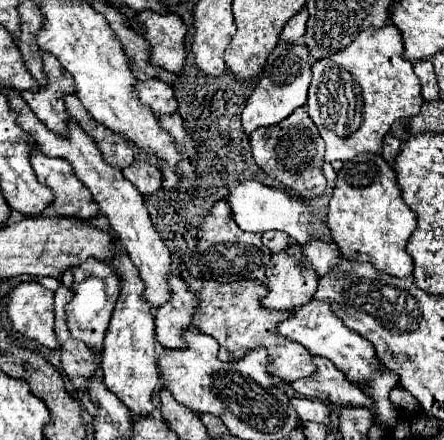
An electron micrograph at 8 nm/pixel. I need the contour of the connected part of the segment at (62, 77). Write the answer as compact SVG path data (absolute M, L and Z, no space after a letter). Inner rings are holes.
M43 51L43 67L47 73L47 89L39 89L37 93L29 93L25 91L25 95L21 95L25 99L25 103L29 105L29 109L37 115L37 119L41 119L41 123L45 123L45 127L61 137L67 135L67 123L69 123L69 115L65 109L65 95L75 93L75 83L73 77L61 67L61 63L57 63L57 59L49 53Z

